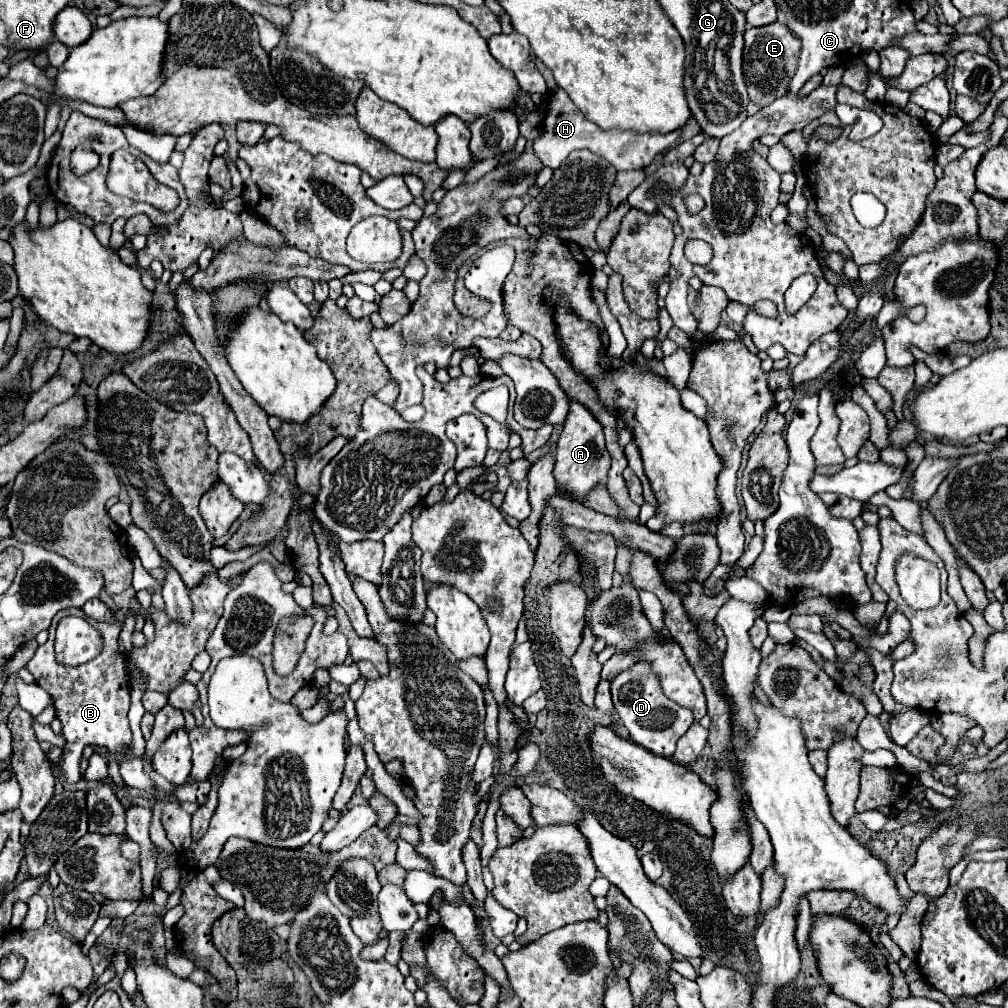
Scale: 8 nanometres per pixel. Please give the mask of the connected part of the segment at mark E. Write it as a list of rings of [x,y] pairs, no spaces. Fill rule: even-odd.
[[[774,22],[760,28],[748,28],[744,32],[744,78],[748,86],[748,96],[758,106],[768,106],[772,100],[786,94],[788,80],[796,70],[800,54],[800,40],[784,28],[784,24]]]

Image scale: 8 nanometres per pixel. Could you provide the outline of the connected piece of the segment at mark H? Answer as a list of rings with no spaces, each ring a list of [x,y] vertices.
[[[558,90],[550,96],[548,114],[544,118],[542,136],[534,142],[534,154],[540,158],[540,164],[544,168],[556,168],[556,164],[564,162],[564,156],[572,150],[590,150],[592,154],[600,156],[608,164],[612,164],[616,170],[636,170],[642,166],[648,166],[658,154],[668,150],[680,136],[680,130],[670,134],[656,134],[656,136],[644,136],[636,132],[620,132],[616,128],[612,130],[600,130],[596,124],[584,118],[584,114],[572,104],[568,94],[564,90]]]

